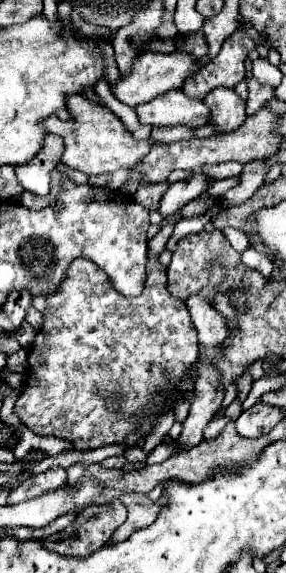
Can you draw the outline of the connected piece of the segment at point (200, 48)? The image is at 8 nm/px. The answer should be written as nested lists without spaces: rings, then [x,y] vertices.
[[[202,30],[184,36],[184,40],[182,40],[182,44],[178,46],[178,50],[184,50],[184,52],[194,54],[194,58],[198,58],[198,60],[204,58],[204,56],[208,54],[208,44],[206,44],[206,38],[204,38]]]

